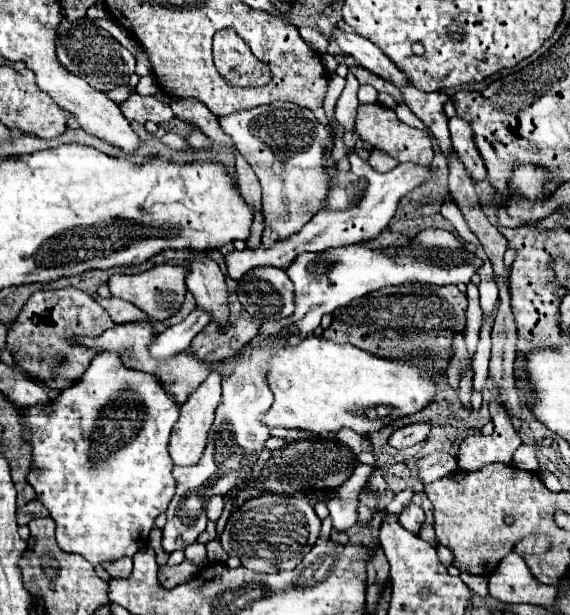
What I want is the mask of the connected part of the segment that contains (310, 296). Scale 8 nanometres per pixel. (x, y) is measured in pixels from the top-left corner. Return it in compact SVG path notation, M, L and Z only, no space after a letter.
M444 229L418 231L416 237L410 239L410 245L394 247L394 257L382 247L372 249L364 243L326 249L322 253L298 255L286 269L290 281L294 283L294 315L274 321L274 327L272 321L268 321L268 327L264 323L258 329L258 335L246 343L246 347L232 363L232 373L222 379L222 403L216 409L216 419L208 433L208 443L202 459L192 467L172 469L172 475L176 479L176 495L168 505L168 523L162 529L164 551L172 553L176 549L184 549L186 545L194 543L196 537L206 529L206 509L182 509L184 499L188 495L196 495L202 501L208 501L212 495L226 495L242 477L250 475L252 465L264 451L264 443L266 439L270 439L270 427L262 423L262 415L266 415L272 405L272 391L266 383L266 367L276 349L298 345L320 327L324 315L332 315L334 309L344 307L350 301L372 291L404 283L466 285L470 283L472 275L478 273L482 263L484 261L476 257L476 253L468 251L454 233Z

